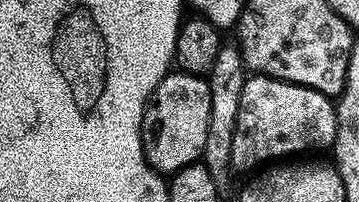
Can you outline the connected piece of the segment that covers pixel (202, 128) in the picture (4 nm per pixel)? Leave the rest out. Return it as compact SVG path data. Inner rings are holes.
M175 69L172 70L168 75L165 76L161 82L155 86L155 93L151 96L146 109L143 110L143 120L141 121L141 145L143 146L143 152L147 158L147 164L150 165L154 171L159 172L164 177L170 177L175 172L180 171L185 165L191 165L198 163L203 158L203 150L205 149L205 137L209 137L209 109L211 108L211 84L202 75L190 75L184 71Z

